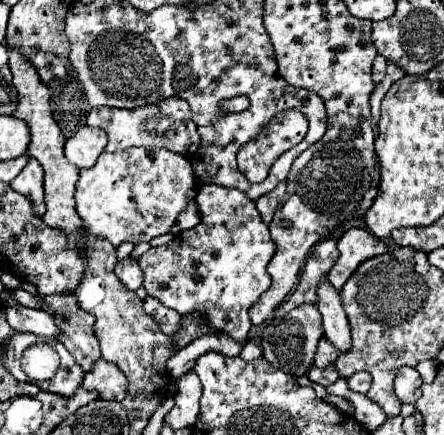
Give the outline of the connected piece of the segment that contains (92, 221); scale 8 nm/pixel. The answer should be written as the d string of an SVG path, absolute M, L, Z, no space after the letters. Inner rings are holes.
M128 148L128 150L122 150L122 152L102 152L98 162L88 168L88 170L80 170L80 180L76 184L76 212L80 214L80 218L84 220L84 228L88 230L88 234L92 236L102 236L106 240L112 242L112 246L120 246L122 242L132 242L132 244L140 244L140 242L150 242L152 238L160 236L160 234L168 234L170 228L174 226L178 214L186 208L186 204L196 196L196 180L194 180L194 170L192 170L192 164L188 162L186 156L182 154L174 154L170 150L150 150L150 148Z

